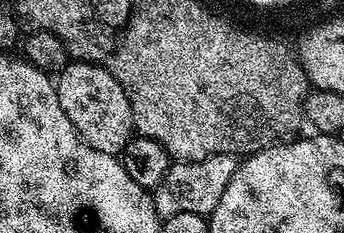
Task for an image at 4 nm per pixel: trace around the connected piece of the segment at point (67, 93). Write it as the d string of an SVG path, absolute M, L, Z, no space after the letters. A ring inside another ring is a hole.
M77 60L67 64L55 77L54 83L58 102L62 102L62 110L66 110L66 118L70 118L78 135L94 150L119 157L133 138L134 129L130 102L122 86L118 86L114 74L99 68L97 64Z

